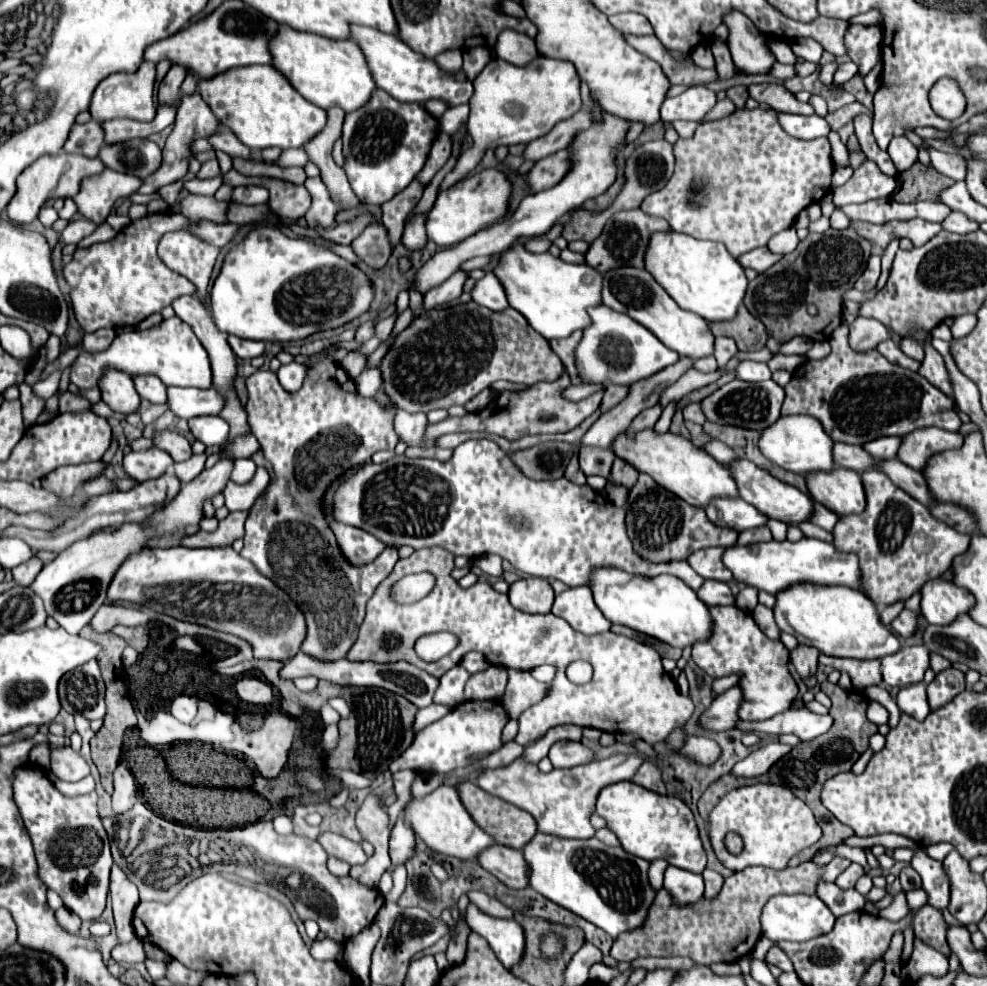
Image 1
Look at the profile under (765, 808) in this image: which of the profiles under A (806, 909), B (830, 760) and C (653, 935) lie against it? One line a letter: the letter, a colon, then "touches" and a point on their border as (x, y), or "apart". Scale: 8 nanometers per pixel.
A: apart
B: touches (811, 811)
C: touches (761, 865)

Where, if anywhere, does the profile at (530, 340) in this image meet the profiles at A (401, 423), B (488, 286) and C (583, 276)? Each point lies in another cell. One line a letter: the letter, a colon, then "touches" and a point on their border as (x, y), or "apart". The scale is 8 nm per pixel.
A: touches (410, 411)
B: touches (489, 309)
C: touches (529, 323)

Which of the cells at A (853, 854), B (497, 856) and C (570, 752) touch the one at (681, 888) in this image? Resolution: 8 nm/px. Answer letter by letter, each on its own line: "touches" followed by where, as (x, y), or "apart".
A: apart
B: apart
C: apart

